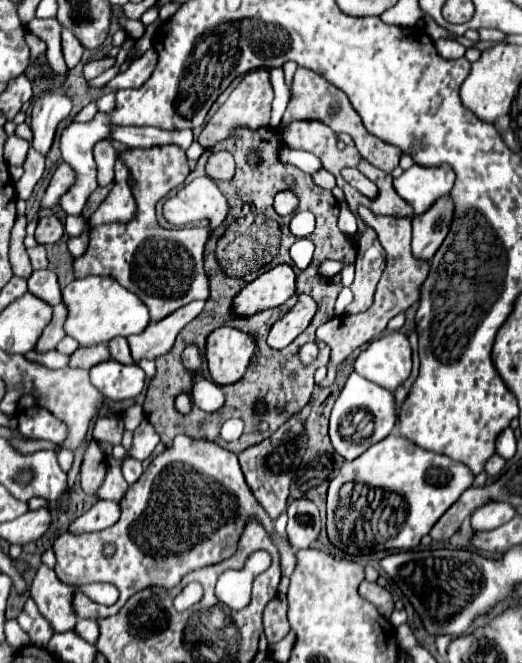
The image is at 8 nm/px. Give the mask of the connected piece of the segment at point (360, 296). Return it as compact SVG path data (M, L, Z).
M359 226L359 254L355 262L355 280L351 284L353 302L345 308L349 314L365 312L369 304L373 302L375 286L379 282L379 276L385 268L385 252L377 242L375 230L369 230L367 226Z

